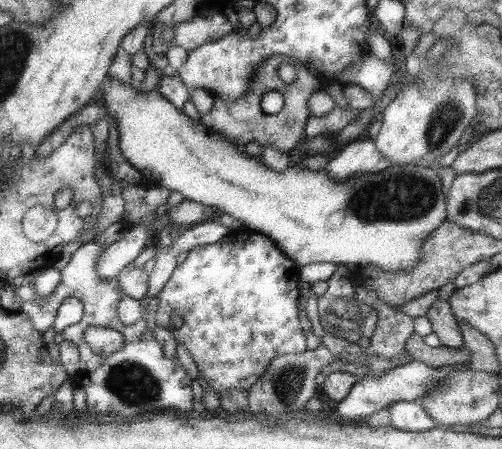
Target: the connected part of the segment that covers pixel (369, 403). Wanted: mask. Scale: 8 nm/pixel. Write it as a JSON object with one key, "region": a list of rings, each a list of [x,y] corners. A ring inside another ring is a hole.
{"region":[[[411,360],[408,363],[395,366],[389,371],[384,371],[379,377],[367,375],[357,378],[347,395],[338,402],[336,407],[337,417],[344,424],[361,424],[361,419],[380,409],[386,409],[390,403],[396,401],[415,402],[424,393],[434,389],[438,383],[445,382],[445,377],[446,373],[443,370],[434,370],[424,363]]]}

